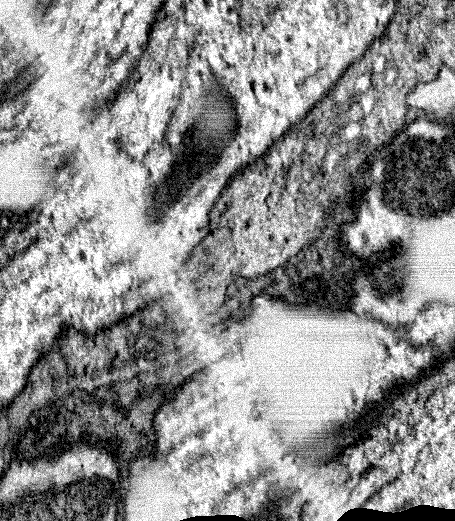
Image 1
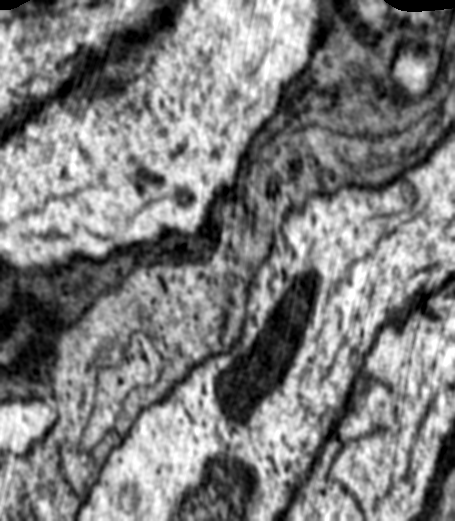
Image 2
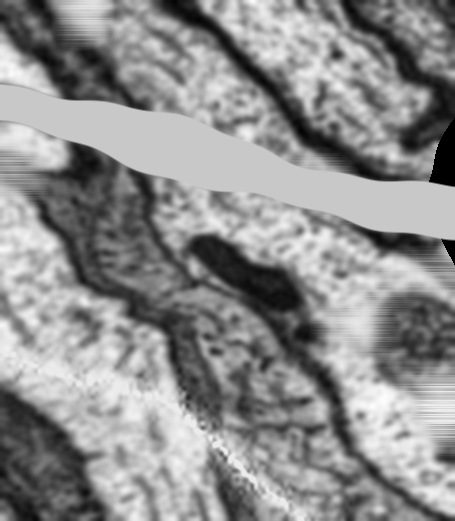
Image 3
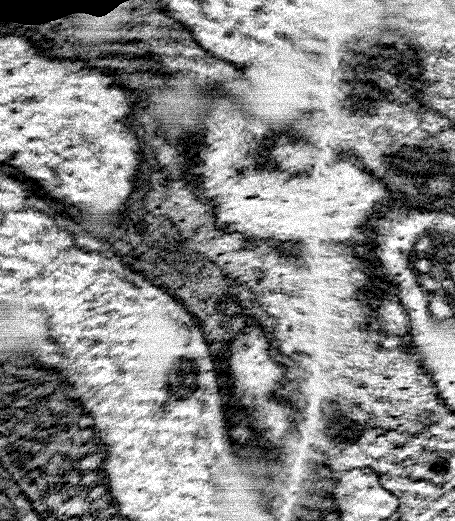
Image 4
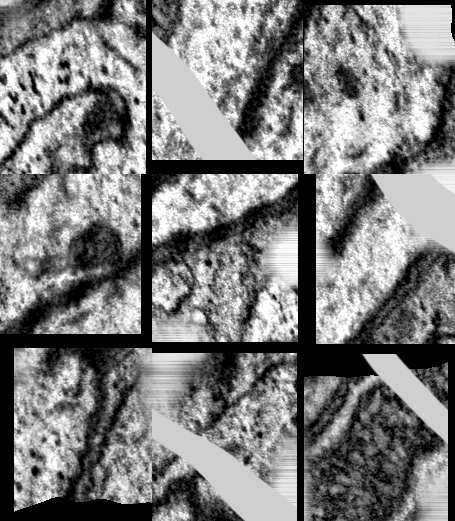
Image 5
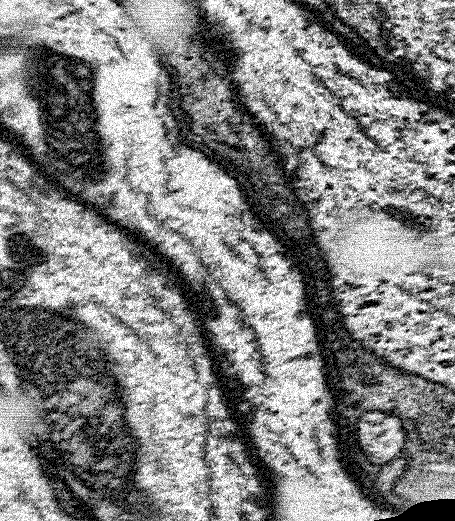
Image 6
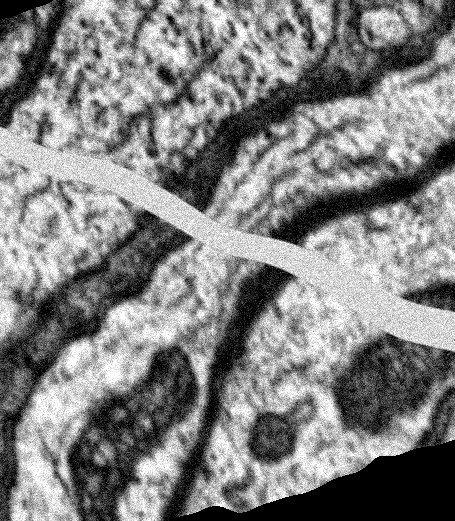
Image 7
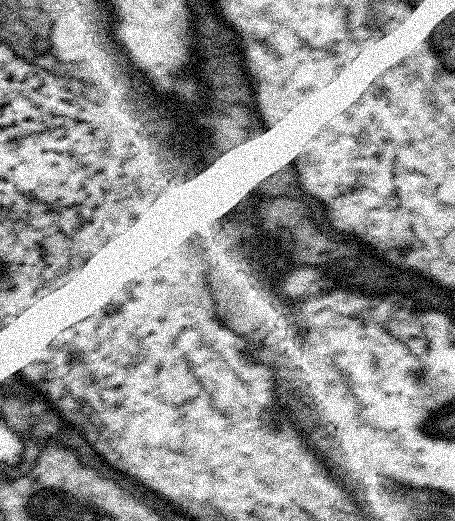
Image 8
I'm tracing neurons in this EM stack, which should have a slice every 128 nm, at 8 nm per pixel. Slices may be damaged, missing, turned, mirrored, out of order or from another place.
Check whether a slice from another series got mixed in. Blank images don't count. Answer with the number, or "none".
none

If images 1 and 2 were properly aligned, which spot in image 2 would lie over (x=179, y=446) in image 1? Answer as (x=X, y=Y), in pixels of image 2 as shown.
(x=251, y=63)

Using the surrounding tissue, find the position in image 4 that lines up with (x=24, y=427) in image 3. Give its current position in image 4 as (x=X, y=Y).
(x=49, y=415)

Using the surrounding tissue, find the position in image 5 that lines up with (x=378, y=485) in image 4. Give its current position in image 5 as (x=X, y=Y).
(x=180, y=294)

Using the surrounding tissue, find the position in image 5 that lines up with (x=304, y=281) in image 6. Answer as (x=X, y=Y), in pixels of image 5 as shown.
(x=4, y=16)

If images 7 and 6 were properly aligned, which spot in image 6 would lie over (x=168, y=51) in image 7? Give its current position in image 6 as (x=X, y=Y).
(x=393, y=218)

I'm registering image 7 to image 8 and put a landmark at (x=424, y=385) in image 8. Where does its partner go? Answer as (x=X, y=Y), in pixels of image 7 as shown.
(x=124, y=441)

